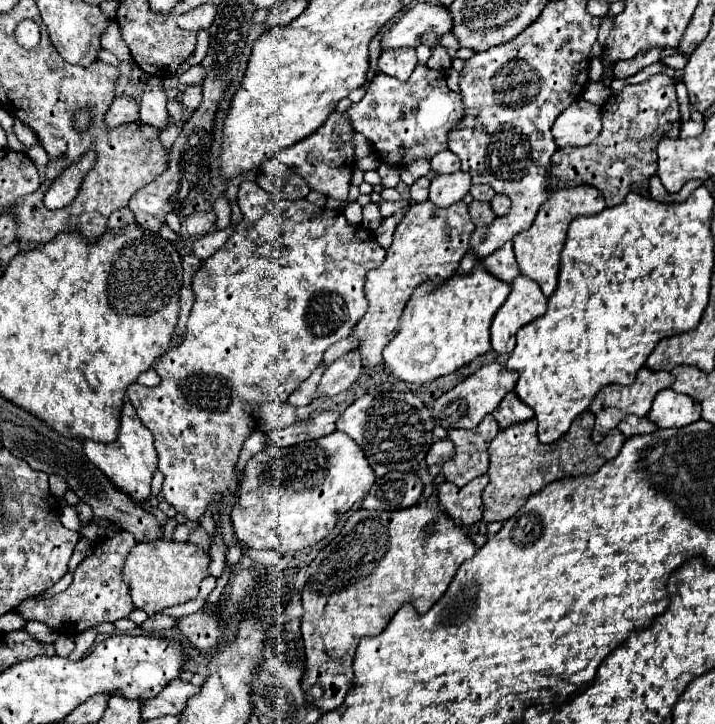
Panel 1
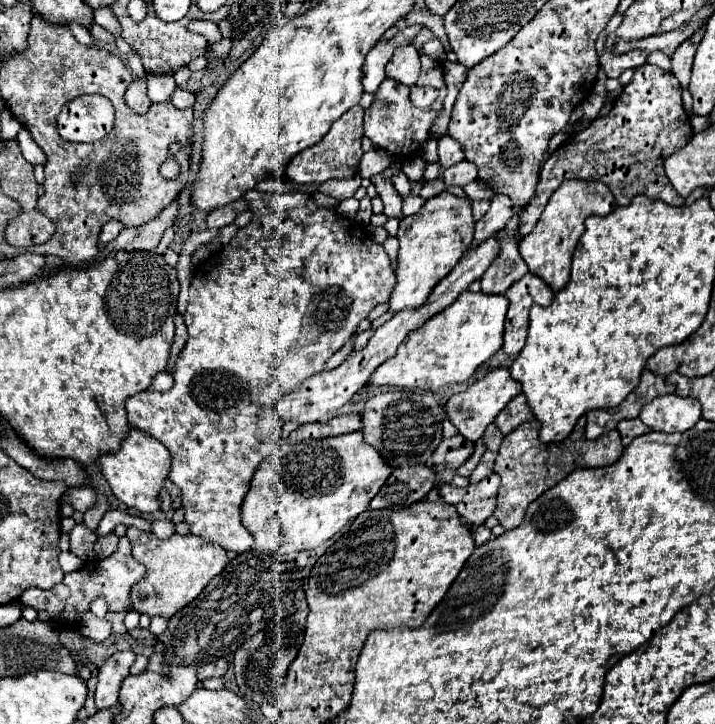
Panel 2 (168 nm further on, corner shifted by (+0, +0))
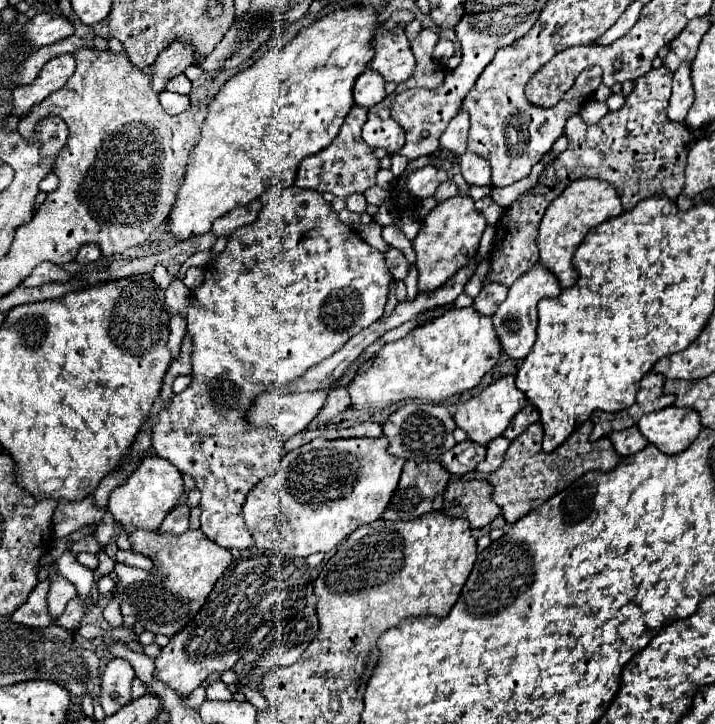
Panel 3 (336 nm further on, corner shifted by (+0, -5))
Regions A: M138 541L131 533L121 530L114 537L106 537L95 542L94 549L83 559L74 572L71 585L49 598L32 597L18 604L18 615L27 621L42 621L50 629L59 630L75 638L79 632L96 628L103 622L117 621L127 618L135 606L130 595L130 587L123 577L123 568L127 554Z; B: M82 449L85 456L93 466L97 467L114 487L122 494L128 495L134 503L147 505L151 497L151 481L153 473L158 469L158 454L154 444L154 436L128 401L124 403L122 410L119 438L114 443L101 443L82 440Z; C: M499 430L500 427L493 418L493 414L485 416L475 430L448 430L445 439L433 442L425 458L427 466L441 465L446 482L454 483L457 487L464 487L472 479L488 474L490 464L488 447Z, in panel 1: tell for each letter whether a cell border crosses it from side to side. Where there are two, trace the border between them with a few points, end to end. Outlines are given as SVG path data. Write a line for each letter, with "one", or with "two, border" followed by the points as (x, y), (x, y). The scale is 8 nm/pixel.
A: one
B: one
C: two, border (446, 438), (454, 445), (455, 453), (442, 466)

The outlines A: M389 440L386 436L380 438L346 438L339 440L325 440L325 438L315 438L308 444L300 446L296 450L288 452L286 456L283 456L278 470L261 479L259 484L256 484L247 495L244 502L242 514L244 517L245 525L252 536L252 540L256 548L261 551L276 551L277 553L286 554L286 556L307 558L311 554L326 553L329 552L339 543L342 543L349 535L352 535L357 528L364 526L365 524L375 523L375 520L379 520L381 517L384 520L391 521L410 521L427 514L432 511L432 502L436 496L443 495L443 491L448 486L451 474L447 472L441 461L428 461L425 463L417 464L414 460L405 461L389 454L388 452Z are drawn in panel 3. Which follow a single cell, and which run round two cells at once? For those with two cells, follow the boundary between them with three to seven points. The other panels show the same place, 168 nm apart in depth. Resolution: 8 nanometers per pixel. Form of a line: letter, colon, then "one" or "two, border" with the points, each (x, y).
A: two, border (406, 461), (403, 464), (398, 483), (382, 516)

